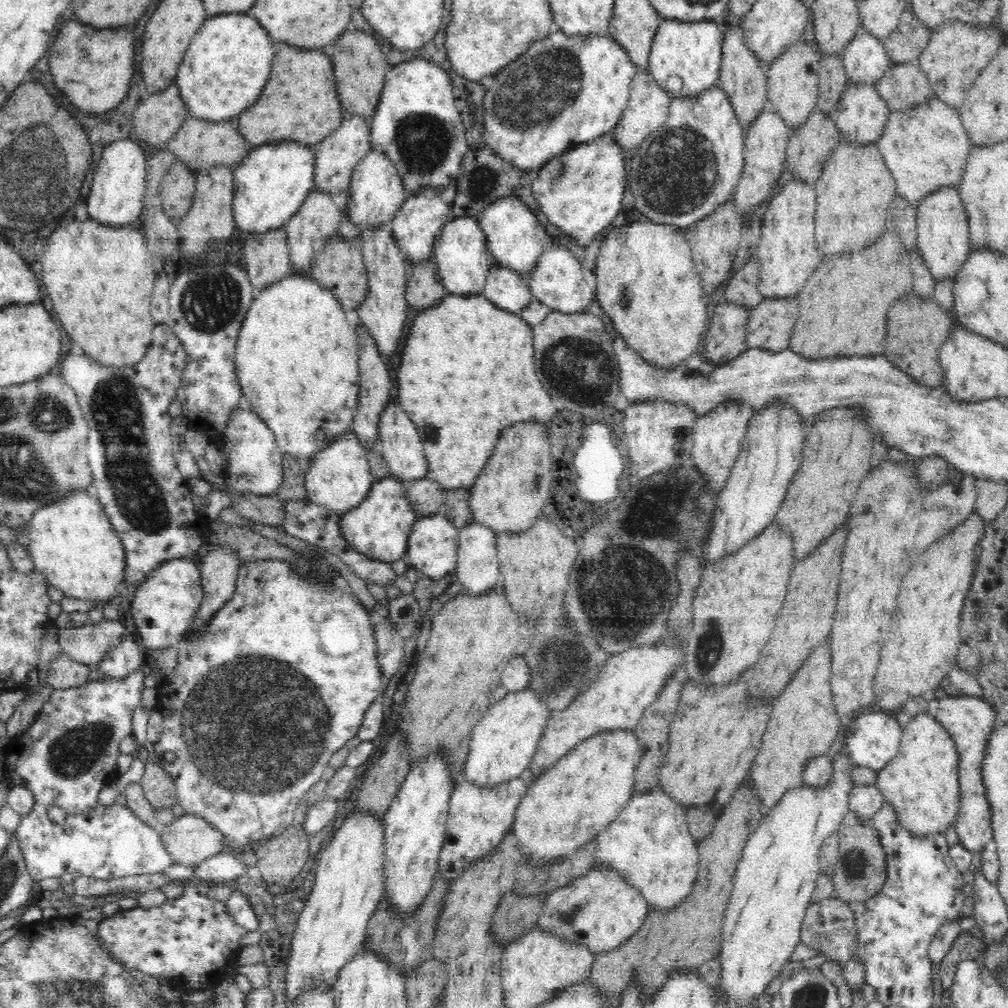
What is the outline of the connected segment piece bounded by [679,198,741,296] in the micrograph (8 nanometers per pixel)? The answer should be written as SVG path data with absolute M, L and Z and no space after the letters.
M728 199L697 223L687 227L679 227L679 229L691 248L691 255L697 274L701 279L703 292L706 296L710 296L725 280L729 280L730 270L736 256L738 256L737 246L741 239L741 216L736 209L734 199Z

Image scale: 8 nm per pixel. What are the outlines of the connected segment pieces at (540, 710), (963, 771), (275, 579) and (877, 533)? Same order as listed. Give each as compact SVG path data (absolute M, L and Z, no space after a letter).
M530 687L506 693L502 700L492 704L486 709L488 712L474 724L469 754L462 772L465 781L480 787L508 782L518 778L524 770L530 770L552 713L540 695Z
M949 693L943 699L933 699L928 702L929 714L934 720L952 736L955 741L959 761L959 789L960 807L958 816L955 818L955 830L959 843L966 850L981 852L983 848L993 839L993 828L991 823L991 805L986 796L986 787L983 780L983 765L990 737L995 728L996 711L980 697L966 694L954 696Z
M254 559L242 564L232 598L199 630L195 639L190 639L186 632L184 638L176 644L177 665L169 675L162 678L162 684L156 692L156 709L163 716L163 732L160 741L150 746L151 755L176 785L177 803L186 814L200 816L222 832L224 846L242 852L270 838L277 829L292 825L297 805L306 802L310 788L321 780L332 756L357 736L368 707L386 688L376 660L375 629L370 621L370 613L350 593L342 592L336 586L326 586L320 579L300 575L288 561Z
M889 458L882 461L876 470L868 472L868 476L862 480L856 492L854 506L850 508L850 526L848 526L850 530L848 530L844 558L842 558L838 608L832 628L832 694L834 694L838 718L844 721L872 709L872 702L876 698L872 684L880 662L880 650L890 632L890 622L892 622L890 616L896 608L896 596L902 576L906 572L906 558L914 558L914 554L924 552L932 542L936 542L940 536L948 536L950 532L954 532L956 526L975 512L974 475L965 472L952 473L949 479L926 489L916 479L910 477L916 462L917 458L902 464L896 464Z

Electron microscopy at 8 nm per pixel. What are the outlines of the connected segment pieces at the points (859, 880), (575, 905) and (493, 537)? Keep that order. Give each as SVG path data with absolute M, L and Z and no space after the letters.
M849 812L837 832L840 854L831 878L835 897L847 903L871 899L882 890L887 880L886 854L882 850L880 835L872 819L861 818L854 812Z
M595 864L578 880L546 894L546 904L537 926L564 941L582 944L594 954L611 951L634 935L647 919L648 901L616 870L608 865L605 867Z
M476 523L459 528L459 547L454 574L463 584L463 592L482 594L496 588L500 566L496 558L497 534L492 529Z

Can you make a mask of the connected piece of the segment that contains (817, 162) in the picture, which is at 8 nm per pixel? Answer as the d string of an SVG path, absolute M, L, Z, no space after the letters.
M812 111L810 116L797 128L793 130L789 138L786 151L786 166L794 178L814 183L814 178L820 176L822 166L830 159L833 150L841 141L840 131L833 121L833 116L826 115L822 111Z

